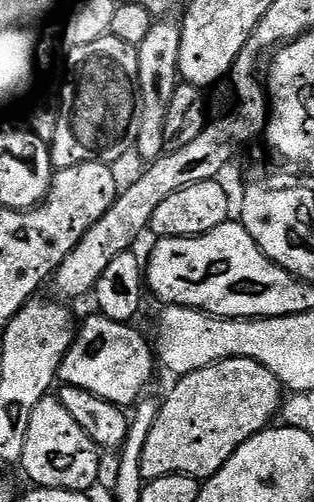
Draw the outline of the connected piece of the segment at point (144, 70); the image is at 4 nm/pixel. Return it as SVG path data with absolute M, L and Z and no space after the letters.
M159 18L154 21L145 42L137 45L139 49L139 98L141 115L139 122L139 142L137 156L143 162L154 162L164 155L166 138L166 118L169 114L169 102L173 102L173 90L181 83L179 59L181 58L182 27L171 18Z

